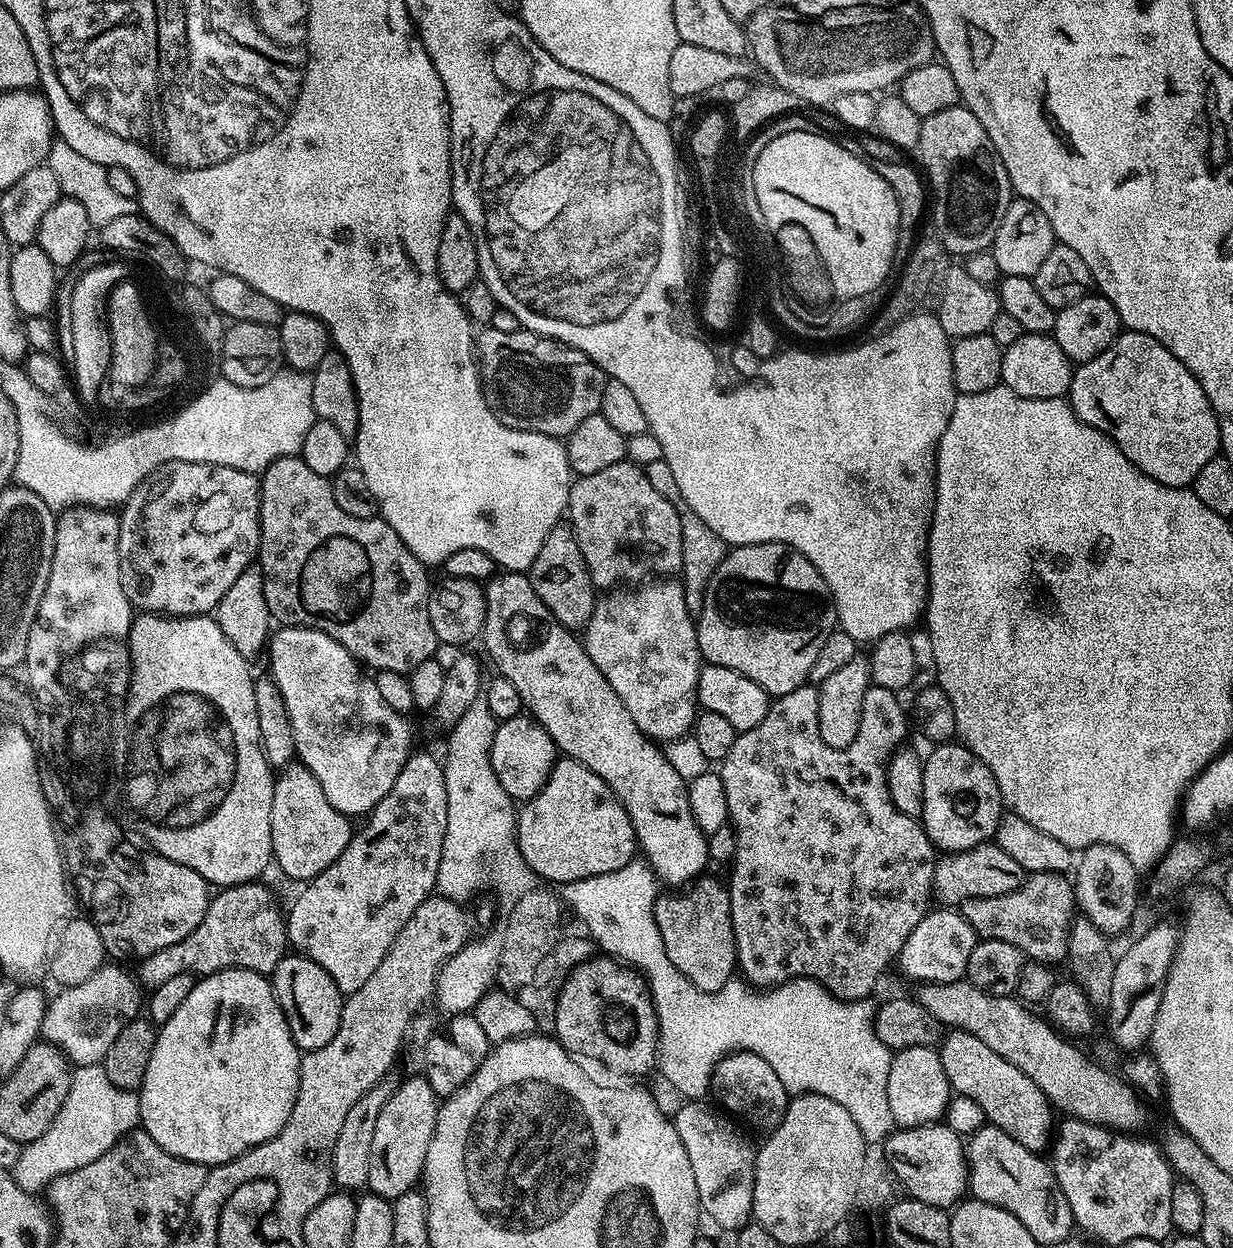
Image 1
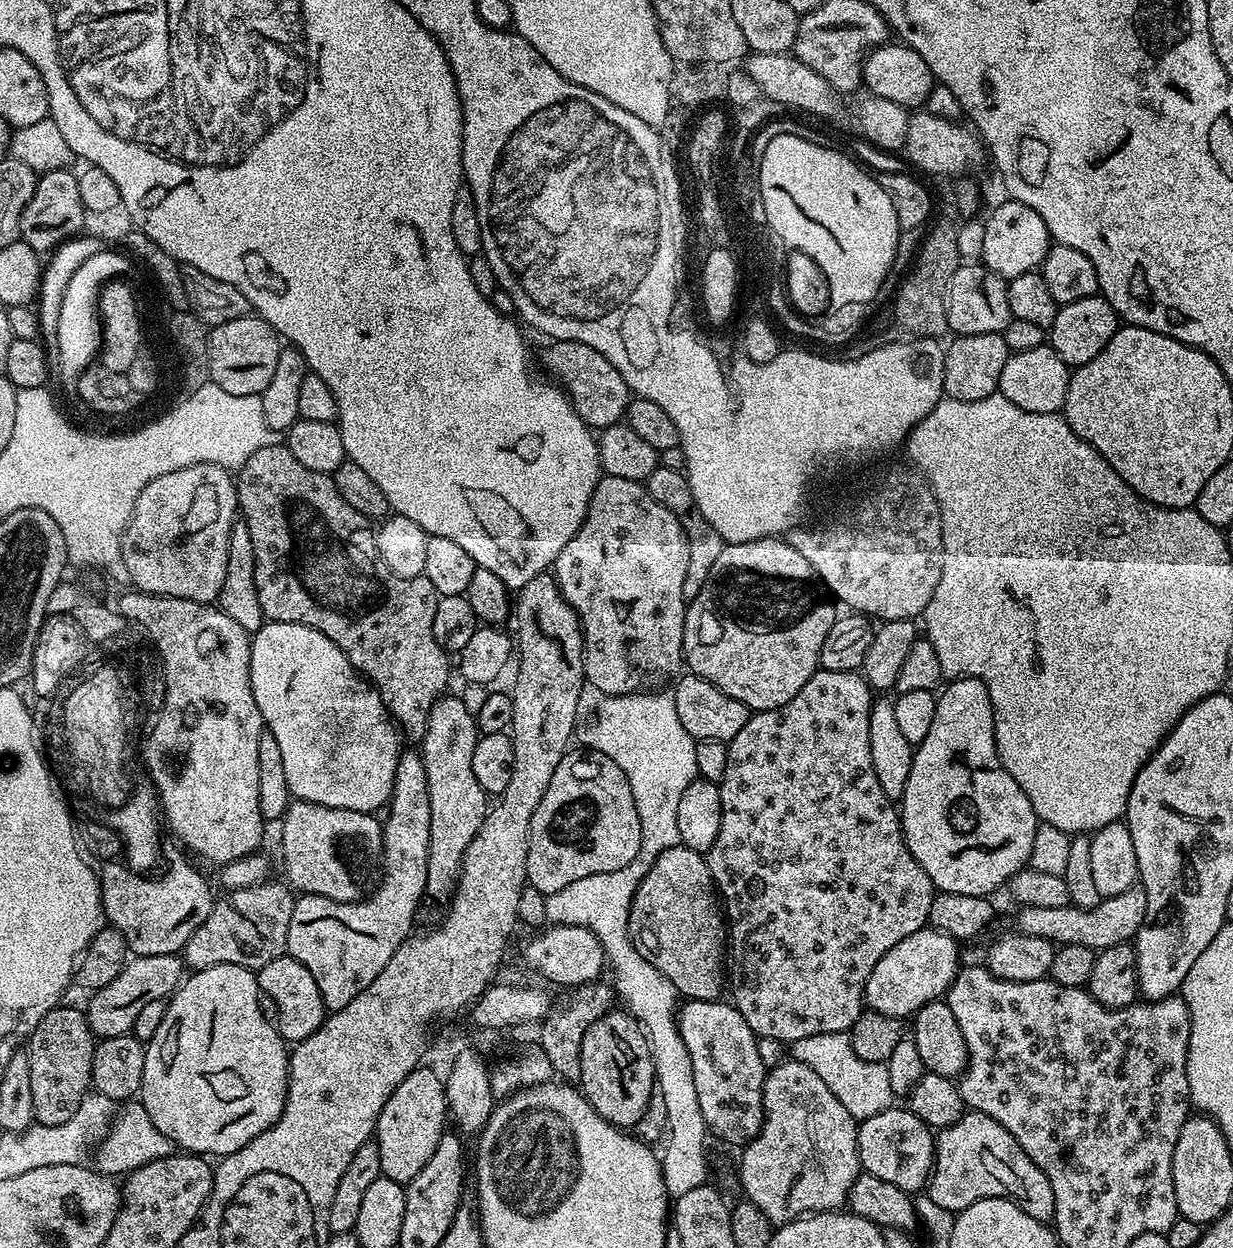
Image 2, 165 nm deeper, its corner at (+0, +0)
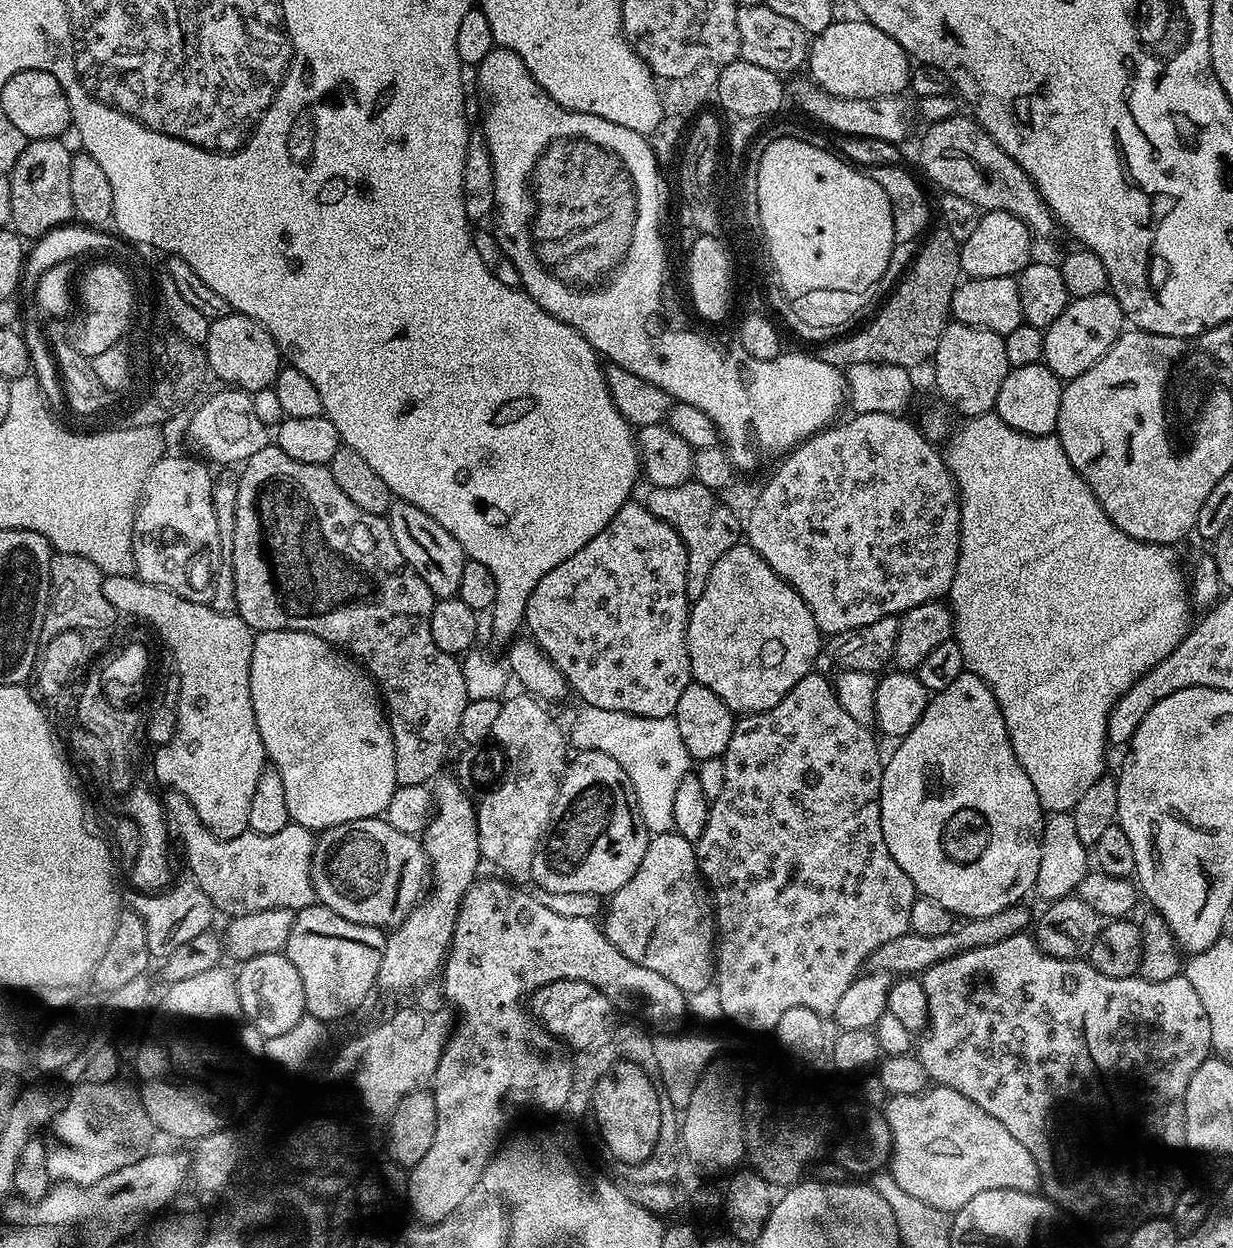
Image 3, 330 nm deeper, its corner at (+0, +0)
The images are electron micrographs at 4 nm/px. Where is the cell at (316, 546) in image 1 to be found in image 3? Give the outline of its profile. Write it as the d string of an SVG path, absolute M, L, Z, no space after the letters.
M269 446L245 460L239 473L232 563L235 615L246 621L253 633L294 630L314 634L359 661L375 680L386 709L394 738L397 785L418 786L435 781L448 756L448 743L459 737L462 710L469 702L461 661L438 650L430 635L430 614L437 597L404 563L387 519L354 506L342 494L327 466L294 462L280 448Z

